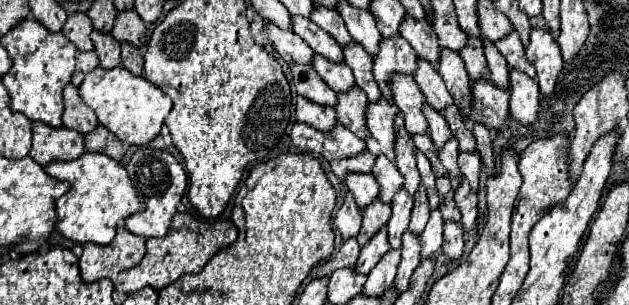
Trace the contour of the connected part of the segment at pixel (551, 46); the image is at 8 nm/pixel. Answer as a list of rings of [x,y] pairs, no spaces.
[[[532,29],[530,43],[526,47],[526,57],[536,67],[536,81],[540,85],[540,93],[550,95],[554,91],[558,73],[564,65],[558,43],[552,39],[548,31]]]

